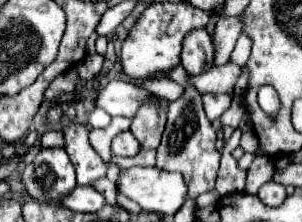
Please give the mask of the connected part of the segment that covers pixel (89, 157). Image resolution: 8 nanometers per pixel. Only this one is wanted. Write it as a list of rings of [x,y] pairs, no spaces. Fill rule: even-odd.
[[[75,123],[65,125],[63,139],[65,139],[65,151],[77,169],[79,185],[89,185],[91,181],[105,177],[107,165],[97,155],[97,151],[91,147],[87,125],[75,125]]]

